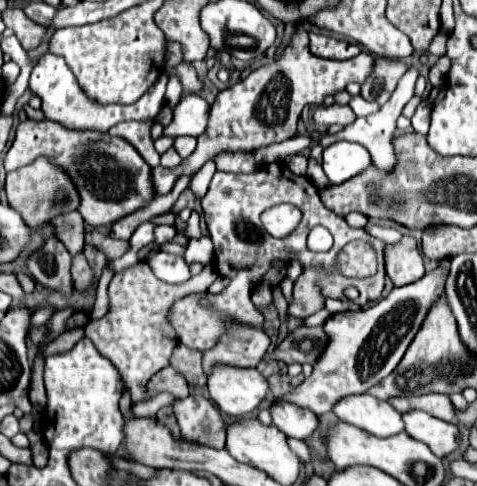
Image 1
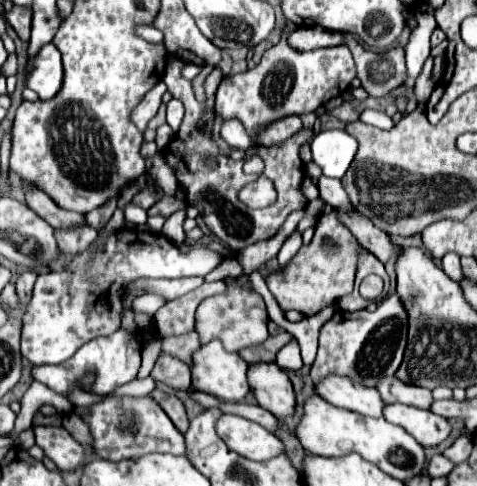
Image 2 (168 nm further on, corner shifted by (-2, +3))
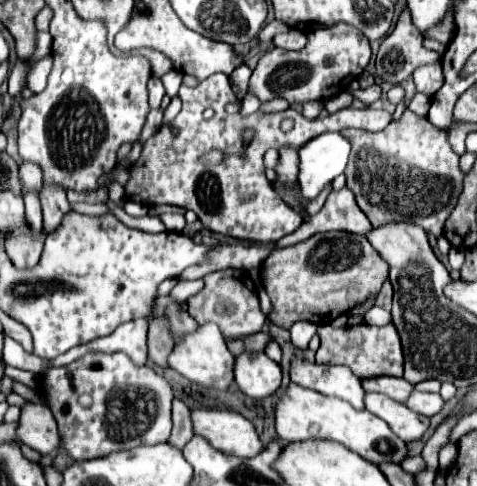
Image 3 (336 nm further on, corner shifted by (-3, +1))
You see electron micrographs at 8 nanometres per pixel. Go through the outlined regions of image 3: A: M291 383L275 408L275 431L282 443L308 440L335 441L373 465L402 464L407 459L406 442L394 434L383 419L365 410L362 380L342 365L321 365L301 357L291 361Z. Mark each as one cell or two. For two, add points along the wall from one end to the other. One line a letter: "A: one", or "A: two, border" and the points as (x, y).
A: two, border (291, 382), (317, 390), (328, 396), (342, 398), (355, 408), (364, 410)

